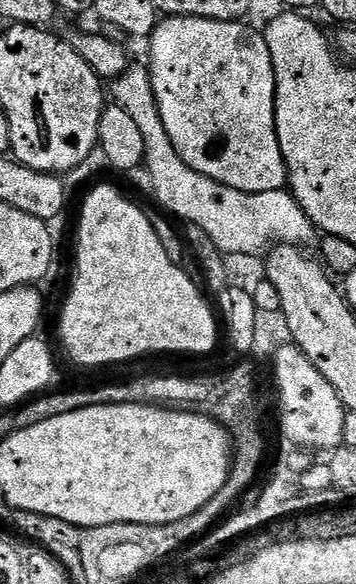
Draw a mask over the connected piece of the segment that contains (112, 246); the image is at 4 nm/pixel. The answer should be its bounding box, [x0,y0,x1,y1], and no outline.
[62,184,218,368]

